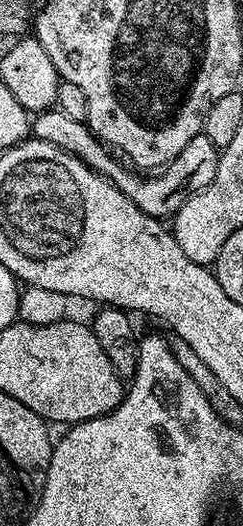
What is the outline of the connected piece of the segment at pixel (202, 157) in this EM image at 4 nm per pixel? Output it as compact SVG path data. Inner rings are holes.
M58 107L34 114L29 129L34 140L48 141L57 148L64 149L66 153L72 153L93 171L97 171L108 181L113 182L134 205L141 207L141 211L145 211L145 215L150 217L170 218L193 194L209 187L209 183L213 183L213 175L217 175L220 150L216 149L215 145L209 143L209 139L202 135L189 139L185 151L181 151L181 155L177 155L154 175L144 175L142 172L132 171L128 168L88 129L86 120L73 119L62 113Z

